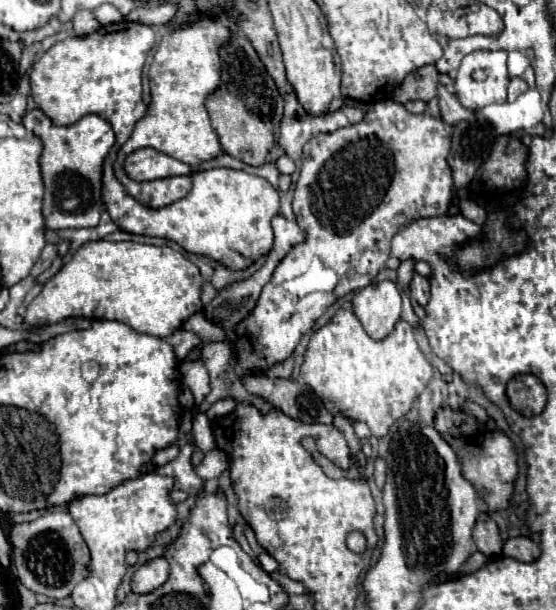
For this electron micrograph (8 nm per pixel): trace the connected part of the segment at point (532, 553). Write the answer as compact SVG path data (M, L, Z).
M514 537L504 543L504 557L512 557L516 561L530 563L538 557L538 553L538 545L528 537Z

